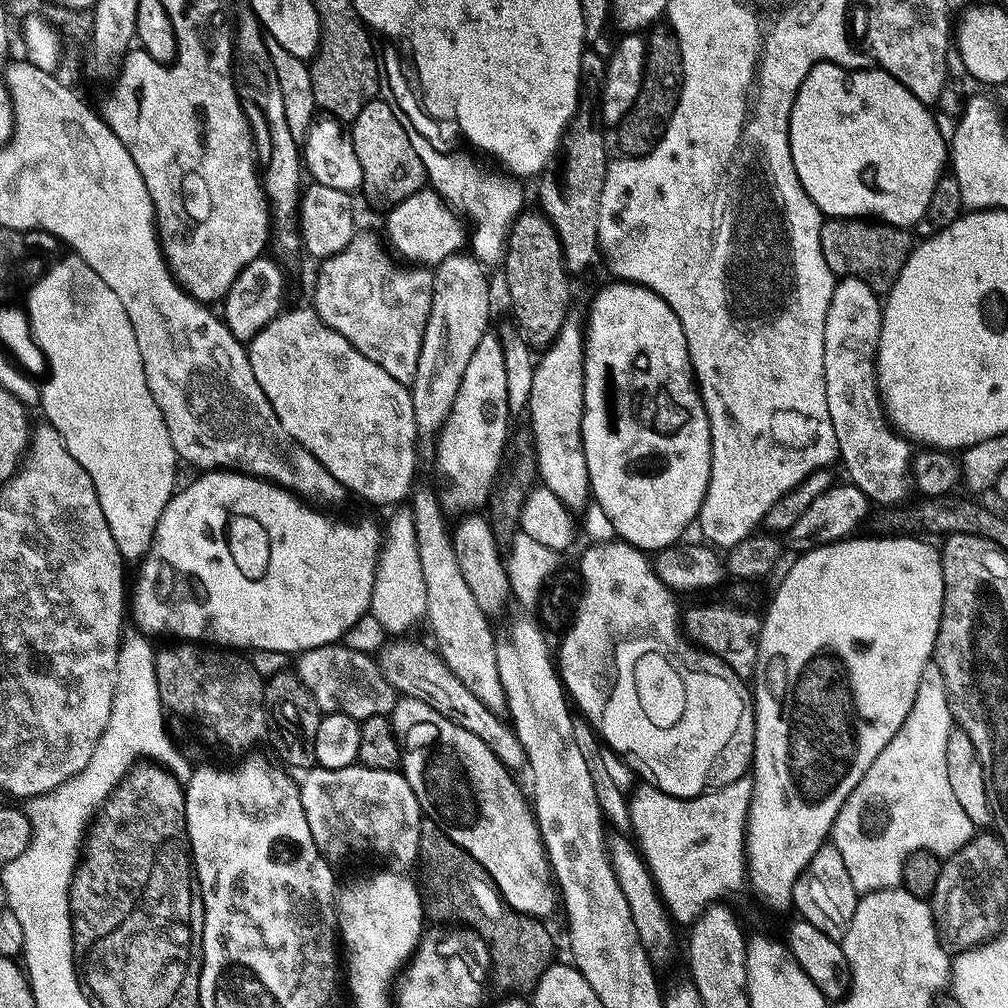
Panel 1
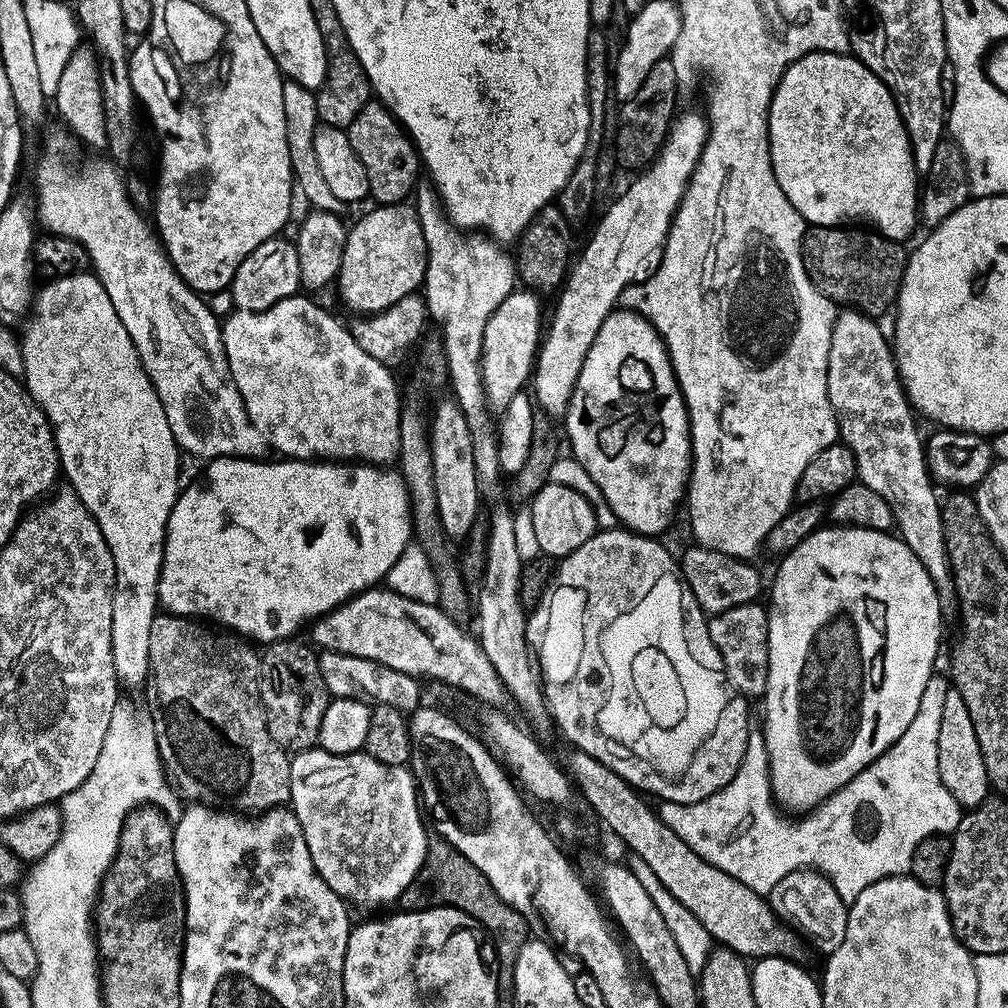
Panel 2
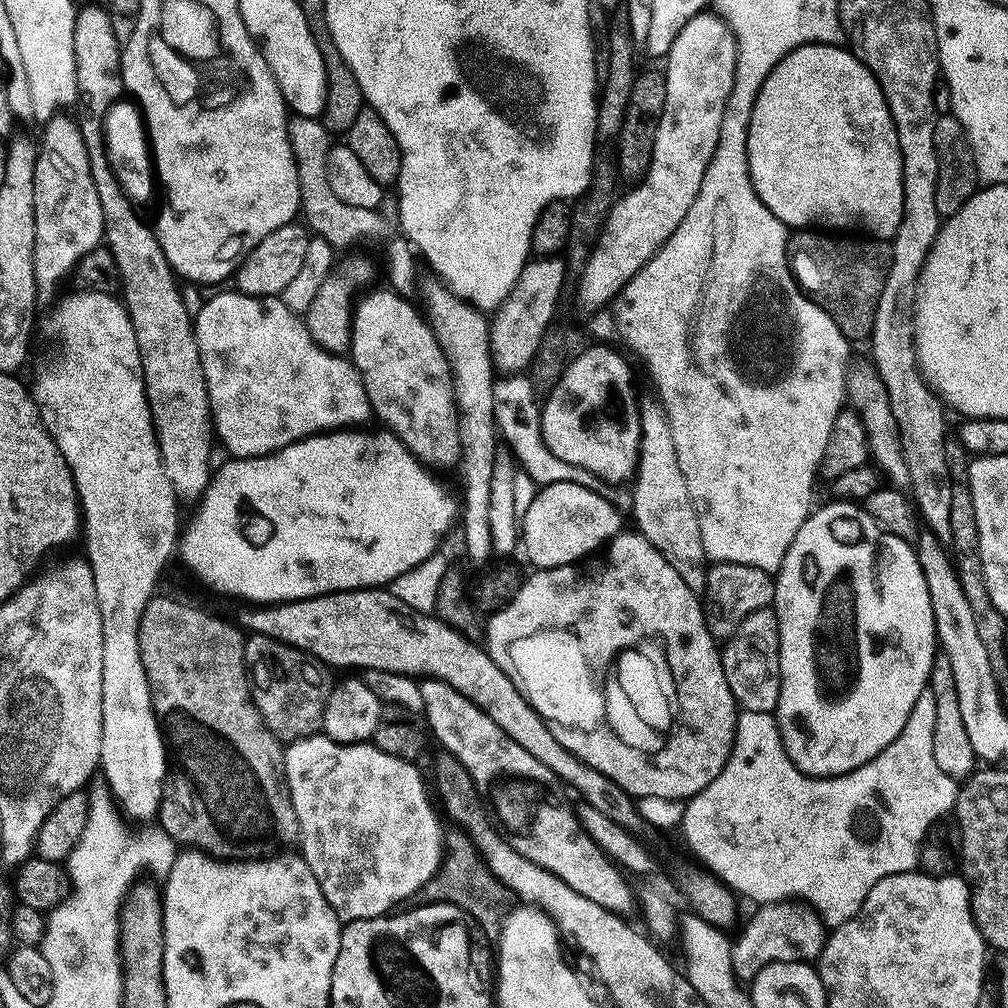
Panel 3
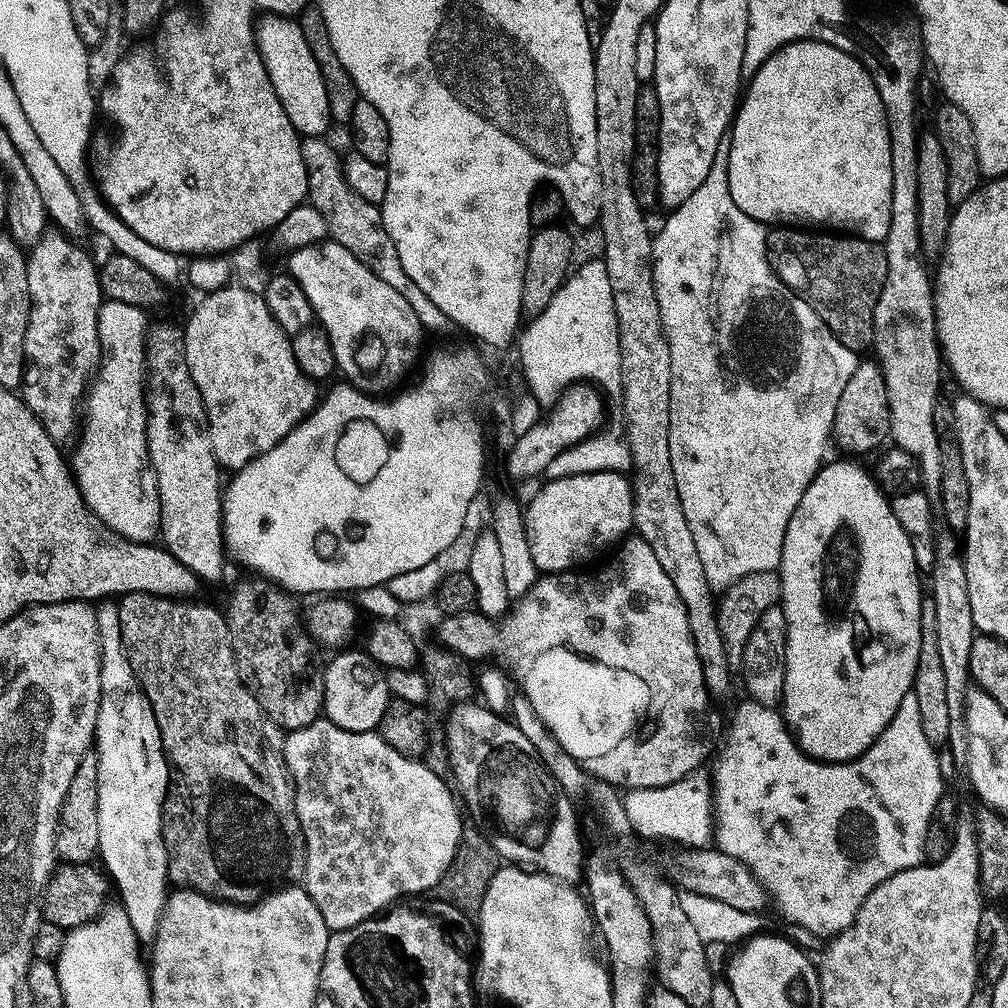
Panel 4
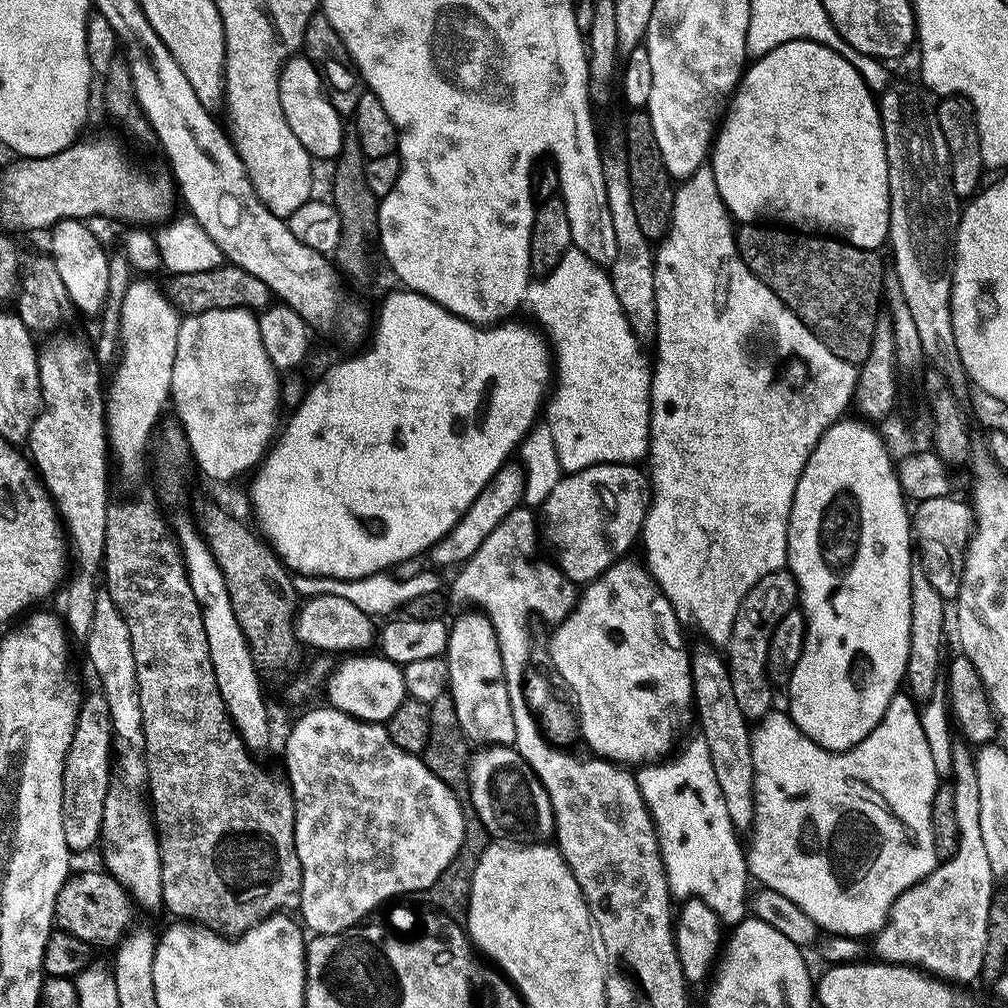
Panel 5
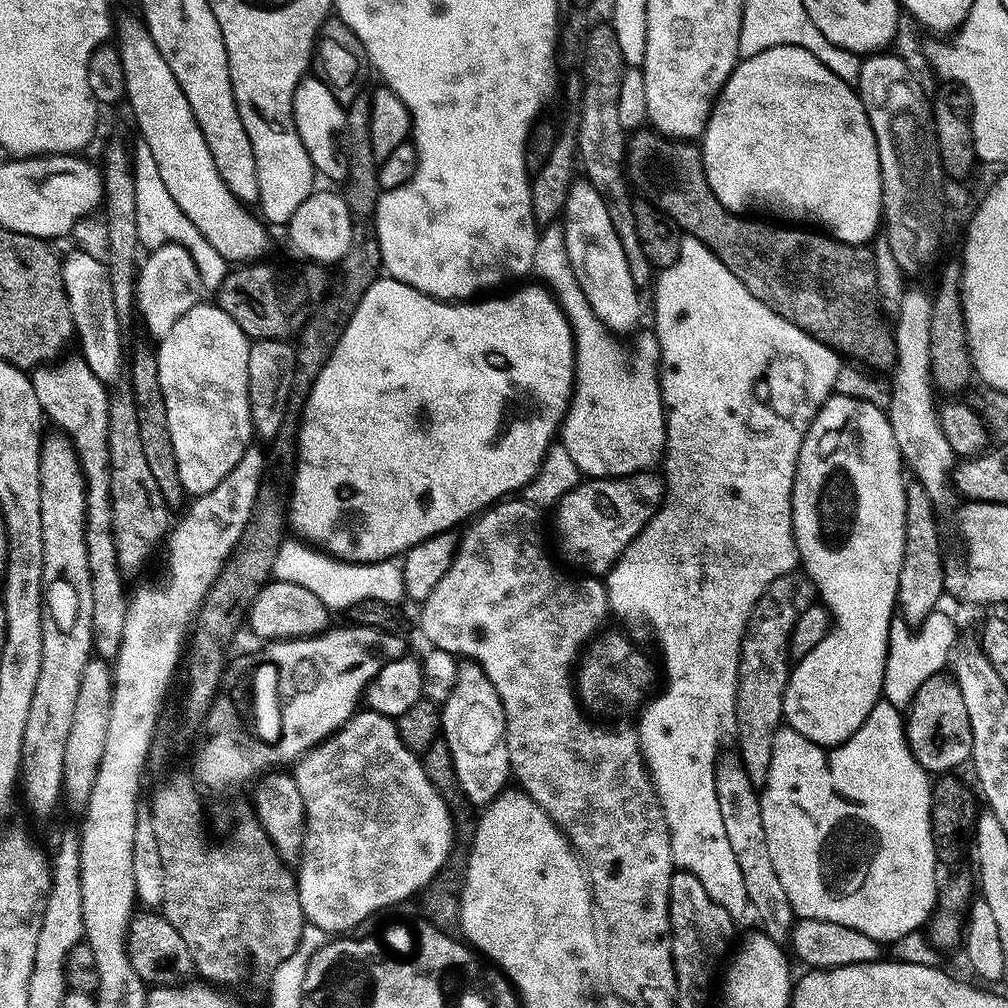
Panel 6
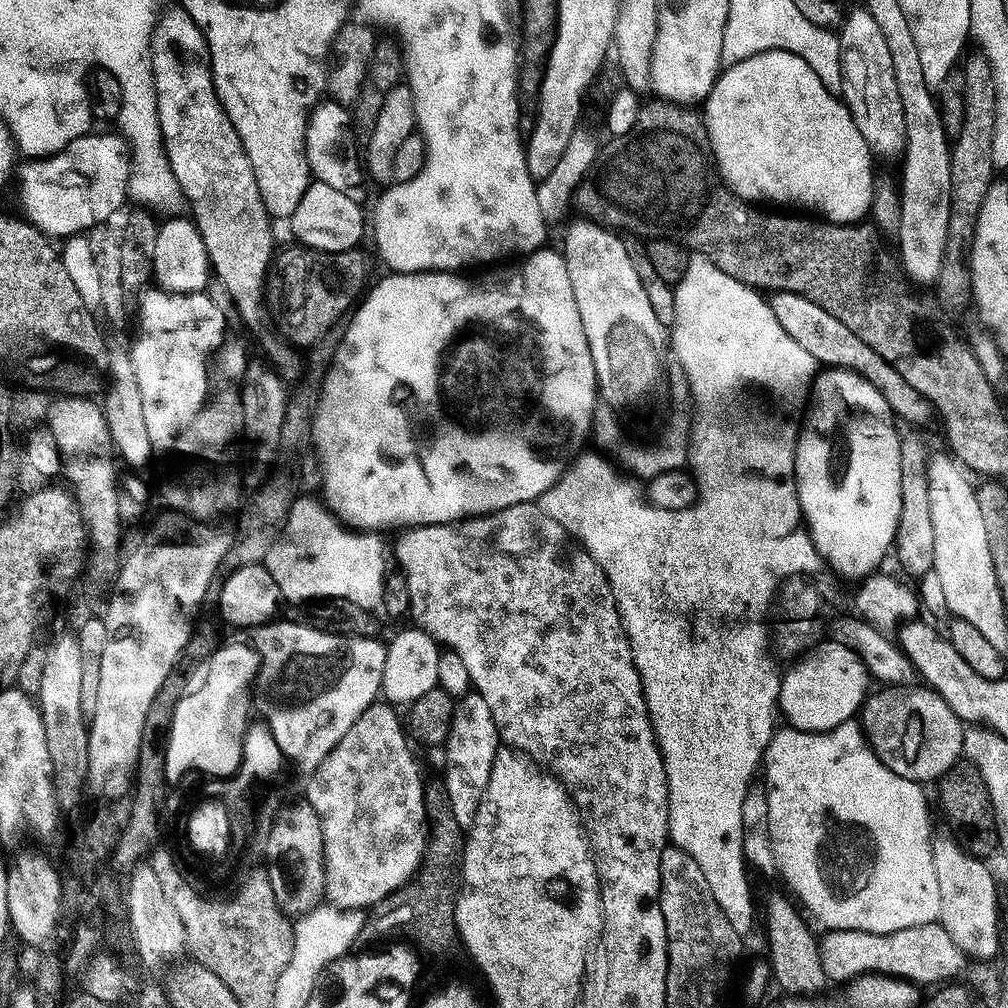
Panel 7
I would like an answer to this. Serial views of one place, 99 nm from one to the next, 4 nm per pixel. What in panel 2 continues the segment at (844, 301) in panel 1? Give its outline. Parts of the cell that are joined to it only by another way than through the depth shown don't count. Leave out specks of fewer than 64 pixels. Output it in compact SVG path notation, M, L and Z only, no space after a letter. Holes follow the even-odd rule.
M844 310L837 315L836 325L834 326L834 334L832 335L832 345L830 346L830 370L828 371L828 393L830 394L830 402L832 408L836 411L836 419L840 421L840 440L847 444L848 449L852 451L856 459L856 475L859 483L868 491L878 494L892 508L892 514L895 523L900 524L899 535L902 537L909 550L920 559L928 576L936 583L936 591L941 597L948 598L954 592L954 577L952 574L952 566L948 559L948 540L946 539L946 528L944 532L944 516L940 513L940 500L936 497L938 491L937 485L934 483L931 474L928 473L928 462L926 459L926 440L920 437L920 428L916 425L918 421L917 413L914 411L909 399L908 393L904 391L904 386L900 378L900 369L896 367L894 359L894 348L891 343L884 341L884 332L879 328L877 321L871 316L866 316L862 312L855 310Z

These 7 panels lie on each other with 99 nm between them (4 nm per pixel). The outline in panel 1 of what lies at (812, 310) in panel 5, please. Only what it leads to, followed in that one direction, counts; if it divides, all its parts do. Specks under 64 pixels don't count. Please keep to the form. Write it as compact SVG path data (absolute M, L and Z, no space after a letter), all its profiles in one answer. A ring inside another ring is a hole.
M829 219L822 230L822 250L826 266L838 278L866 282L877 294L887 294L898 282L906 262L912 256L914 241L911 231L895 228L893 224L869 222L867 219Z

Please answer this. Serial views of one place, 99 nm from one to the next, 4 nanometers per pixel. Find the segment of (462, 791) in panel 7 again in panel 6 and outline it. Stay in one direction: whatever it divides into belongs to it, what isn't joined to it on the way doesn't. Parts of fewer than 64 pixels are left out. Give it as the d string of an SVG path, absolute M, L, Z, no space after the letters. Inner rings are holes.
M471 662L461 667L458 686L454 686L454 694L450 694L448 701L443 704L442 715L442 740L445 745L448 743L456 780L460 783L465 798L477 810L483 810L509 787L512 776L510 750L506 738L506 714L494 682L486 678L486 670Z

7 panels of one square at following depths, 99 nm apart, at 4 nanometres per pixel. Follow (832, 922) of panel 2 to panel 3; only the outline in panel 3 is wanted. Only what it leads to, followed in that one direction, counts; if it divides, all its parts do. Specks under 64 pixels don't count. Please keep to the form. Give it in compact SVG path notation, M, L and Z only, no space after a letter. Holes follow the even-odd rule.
M784 901L761 905L743 930L739 940L733 943L732 961L737 981L753 983L764 968L774 964L812 964L819 961L827 944L828 930L811 907Z

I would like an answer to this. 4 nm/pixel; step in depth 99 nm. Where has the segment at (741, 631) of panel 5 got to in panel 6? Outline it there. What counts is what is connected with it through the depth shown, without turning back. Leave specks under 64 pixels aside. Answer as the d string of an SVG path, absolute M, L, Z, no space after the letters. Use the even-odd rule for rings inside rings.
M804 574L778 578L758 602L748 623L748 633L740 655L740 681L736 695L736 740L740 743L739 757L757 790L763 790L768 781L770 762L774 758L774 738L782 731L784 695L790 675L788 644L798 618L811 608L818 593Z

